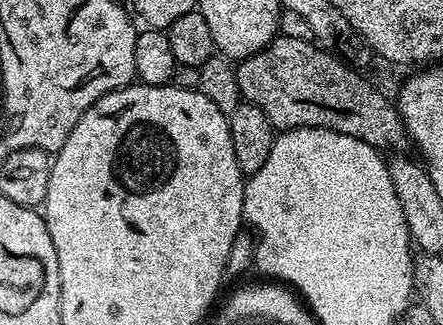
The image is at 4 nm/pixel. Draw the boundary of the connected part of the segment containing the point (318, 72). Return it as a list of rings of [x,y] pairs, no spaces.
[[[279,34],[267,48],[241,61],[236,71],[243,101],[264,110],[276,130],[323,128],[368,142],[379,150],[391,148],[391,153],[401,153],[408,144],[408,135],[395,101],[356,69],[349,68],[345,59],[306,40]]]

